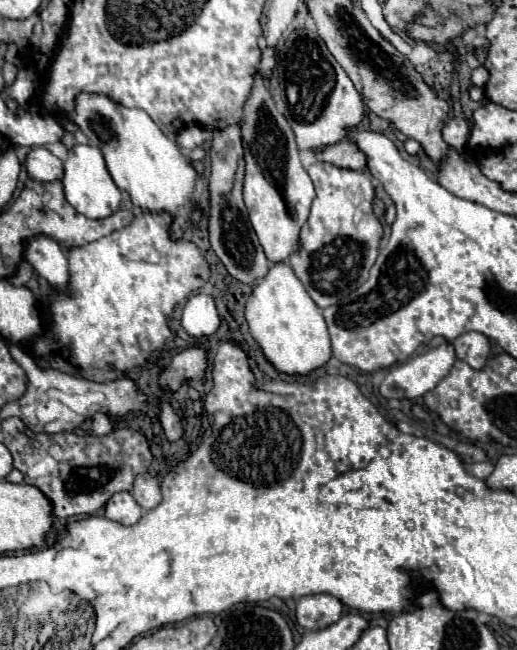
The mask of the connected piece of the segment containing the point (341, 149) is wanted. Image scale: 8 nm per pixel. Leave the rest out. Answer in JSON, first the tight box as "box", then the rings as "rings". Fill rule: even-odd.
{"box":[317,140,365,170],"rings":[[[341,140],[333,146],[327,146],[323,152],[317,154],[319,160],[329,162],[337,168],[345,168],[345,170],[365,170],[365,154],[361,154],[361,150],[357,150],[357,146],[353,146],[351,140]]]}

